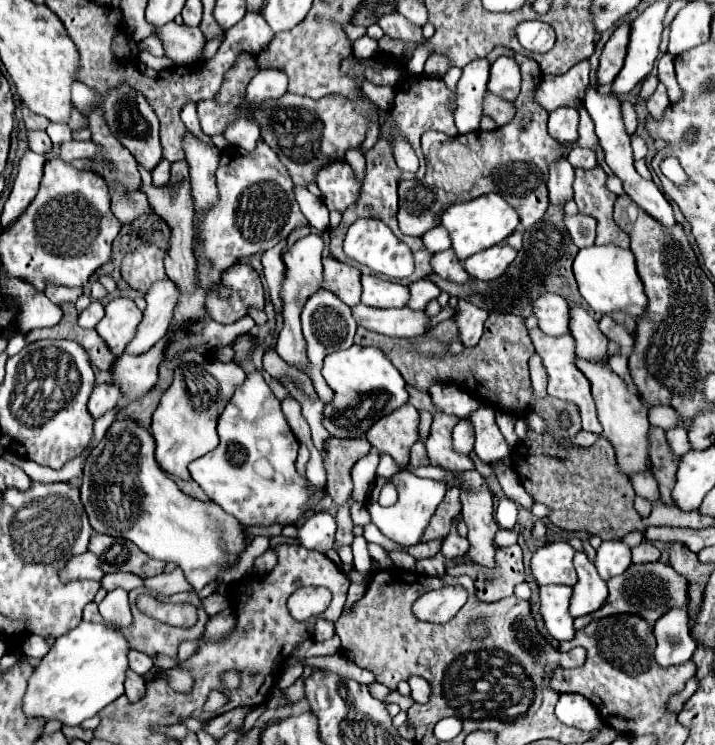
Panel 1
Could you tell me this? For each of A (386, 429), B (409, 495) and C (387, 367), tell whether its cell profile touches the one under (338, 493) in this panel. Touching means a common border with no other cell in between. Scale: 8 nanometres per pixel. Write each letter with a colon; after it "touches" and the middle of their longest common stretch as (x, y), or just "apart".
A: touches (368, 441)
B: apart
C: touches (347, 438)

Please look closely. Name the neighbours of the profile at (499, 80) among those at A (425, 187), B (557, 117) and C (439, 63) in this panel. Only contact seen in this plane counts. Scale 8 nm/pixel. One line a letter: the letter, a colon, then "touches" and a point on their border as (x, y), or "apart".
A: touches (509, 56)
B: apart
C: apart

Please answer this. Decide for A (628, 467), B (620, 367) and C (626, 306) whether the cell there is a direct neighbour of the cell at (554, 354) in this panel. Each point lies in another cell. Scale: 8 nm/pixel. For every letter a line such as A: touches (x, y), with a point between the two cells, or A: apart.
A: touches (591, 394)
B: apart
C: apart

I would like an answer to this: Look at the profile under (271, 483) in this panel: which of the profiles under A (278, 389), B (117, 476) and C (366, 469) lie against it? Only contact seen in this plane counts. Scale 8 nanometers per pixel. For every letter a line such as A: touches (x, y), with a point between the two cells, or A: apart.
A: touches (270, 387)
B: touches (228, 513)
C: apart

